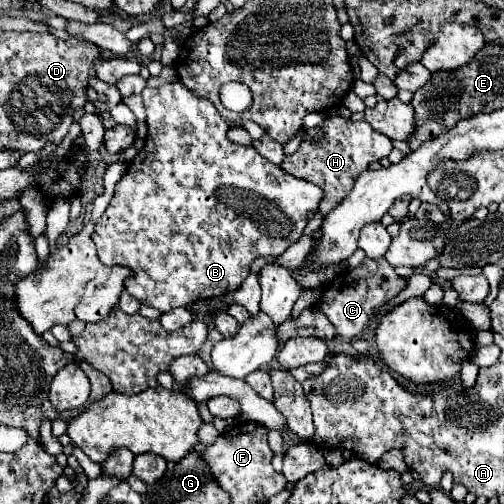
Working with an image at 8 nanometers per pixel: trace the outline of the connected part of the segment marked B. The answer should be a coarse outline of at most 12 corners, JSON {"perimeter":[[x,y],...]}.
{"perimeter":[[179,80],[91,236],[169,312],[235,292],[323,190]]}

